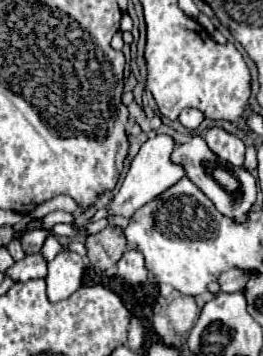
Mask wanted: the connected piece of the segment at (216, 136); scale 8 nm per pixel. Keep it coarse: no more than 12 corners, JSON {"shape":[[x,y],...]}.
{"shape":[[223,128],[205,132],[209,148],[233,166],[243,166],[245,144]]}

